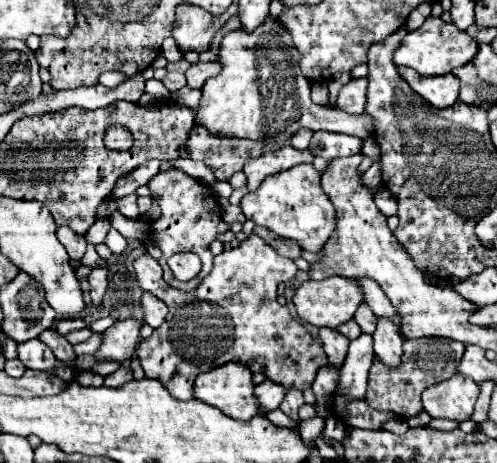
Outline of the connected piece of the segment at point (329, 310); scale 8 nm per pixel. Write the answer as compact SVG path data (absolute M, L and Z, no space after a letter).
M328 277L324 281L306 281L302 283L296 293L294 293L294 307L296 313L300 315L300 319L304 319L310 325L316 327L332 327L336 329L340 323L350 321L354 317L356 307L362 303L362 289L358 285L356 279L348 279L348 277Z

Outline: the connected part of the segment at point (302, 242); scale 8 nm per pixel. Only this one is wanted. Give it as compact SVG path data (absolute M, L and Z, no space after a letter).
M308 163L266 177L256 191L242 197L240 207L246 219L274 231L280 237L294 239L302 249L312 253L318 253L336 229L334 205L320 187L320 173Z

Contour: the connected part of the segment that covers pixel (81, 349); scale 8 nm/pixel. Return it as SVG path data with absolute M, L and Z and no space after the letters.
M93 333L88 341L73 345L76 356L93 354L101 346L102 339L100 333Z

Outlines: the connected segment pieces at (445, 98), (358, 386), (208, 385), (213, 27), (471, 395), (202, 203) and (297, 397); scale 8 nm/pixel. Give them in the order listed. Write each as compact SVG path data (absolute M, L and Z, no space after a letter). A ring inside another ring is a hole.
M398 67L406 83L434 107L452 107L458 101L458 79L448 73L442 77L422 77L414 69Z
M362 333L358 339L350 343L350 349L338 379L338 393L342 393L348 399L362 399L366 395L368 369L374 361L372 345L374 345L372 335L366 335L366 333Z
M226 363L198 375L194 397L218 407L232 419L252 419L258 415L258 401L254 401L254 381L246 365Z
M234 3L226 13L222 15L210 15L200 7L194 5L178 5L176 7L176 23L172 37L176 39L182 55L188 51L202 53L210 47L212 35L226 23L228 17L232 17L238 11L238 5Z
M454 375L438 385L432 385L422 393L424 411L430 417L444 417L454 421L466 421L474 413L480 387L470 377Z
M168 169L168 171L160 171L150 183L148 183L150 191L152 191L152 197L160 199L160 207L162 207L162 215L158 221L154 221L150 225L152 229L152 239L160 245L162 249L162 267L164 267L164 279L168 281L170 287L176 287L176 289L182 289L186 293L198 289L198 285L202 283L202 279L212 271L212 253L208 249L208 245L218 237L218 233L224 233L228 231L228 223L222 221L222 215L220 215L220 205L216 201L216 197L212 195L210 187L196 181L194 177L186 175L184 171L180 169ZM180 251L190 251L190 253L196 253L200 259L202 259L202 271L190 279L190 281L178 281L174 277L174 273L168 269L166 265L166 259L172 257L174 253L180 253Z
M290 389L282 401L282 405L279 406L279 409L282 409L290 419L293 419L297 422L297 427L294 428L294 432L299 433L299 426L301 419L298 415L298 409L304 405L304 397L302 397L302 391L300 389Z

